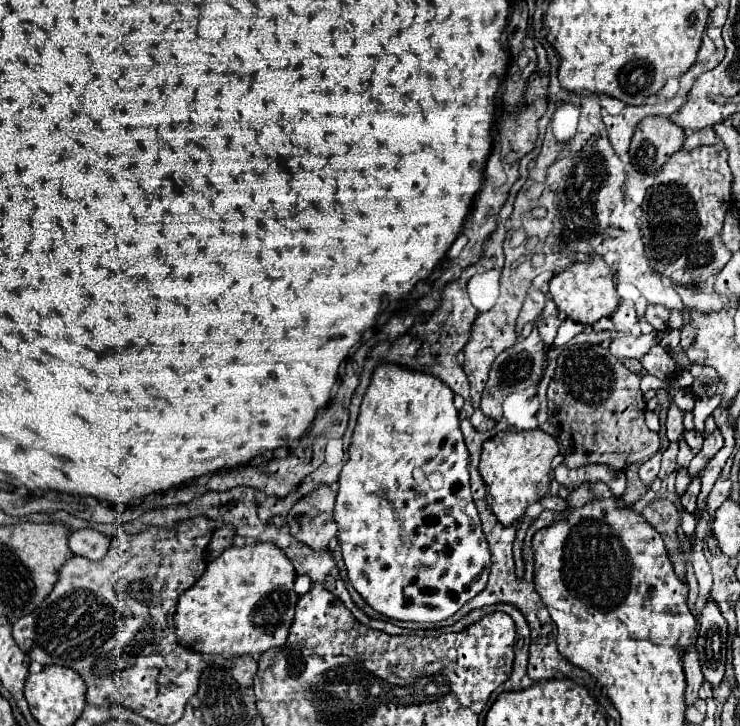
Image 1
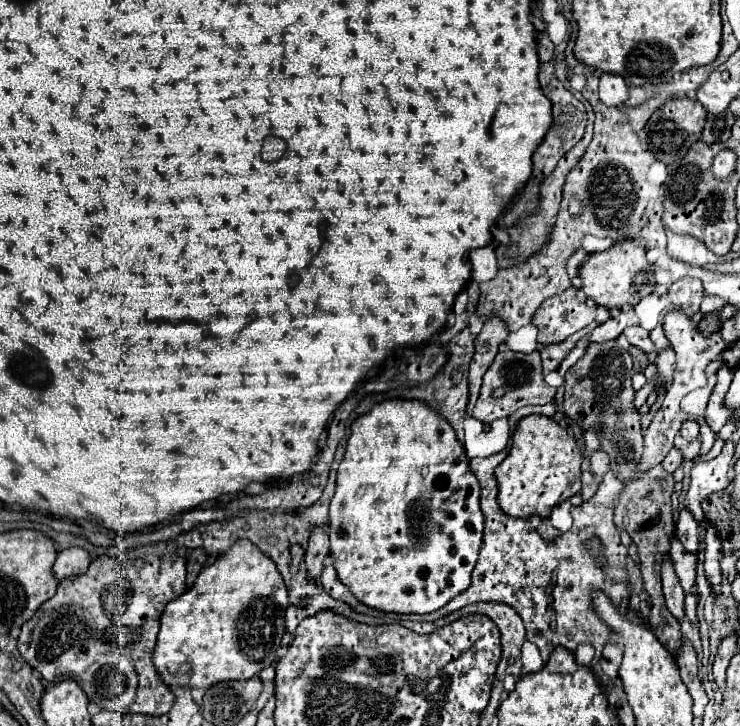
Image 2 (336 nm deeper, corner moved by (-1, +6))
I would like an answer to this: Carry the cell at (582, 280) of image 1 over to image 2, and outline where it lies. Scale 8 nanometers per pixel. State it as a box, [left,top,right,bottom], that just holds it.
[578,241,656,309]

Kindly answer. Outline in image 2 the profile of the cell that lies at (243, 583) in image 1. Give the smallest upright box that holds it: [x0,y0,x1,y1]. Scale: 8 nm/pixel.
[154,539,288,687]

